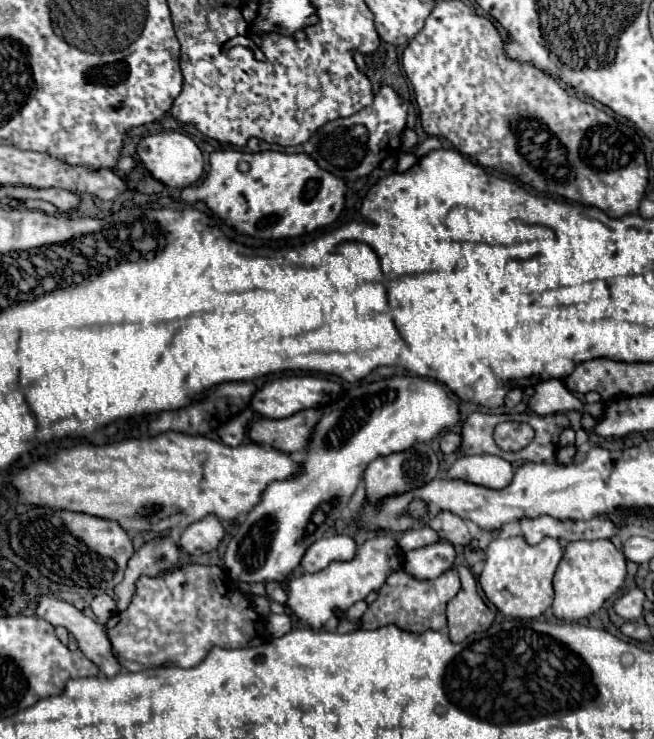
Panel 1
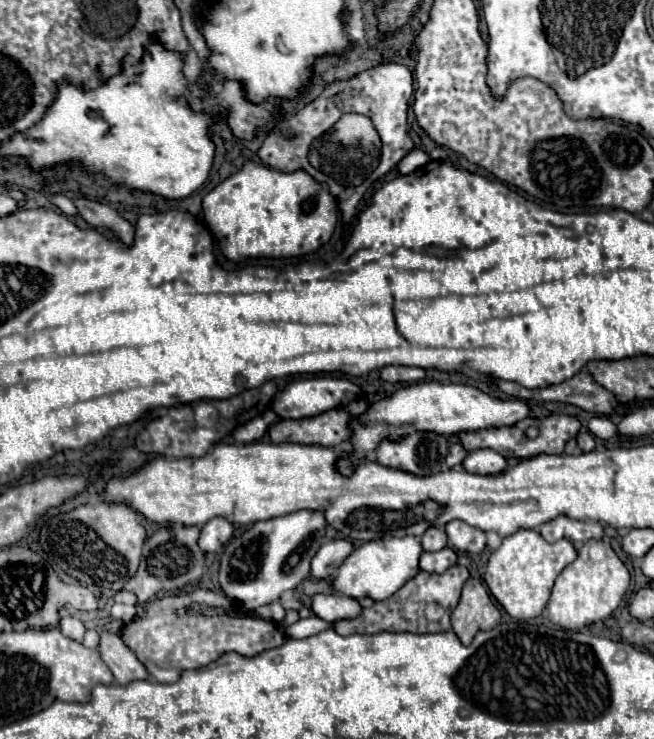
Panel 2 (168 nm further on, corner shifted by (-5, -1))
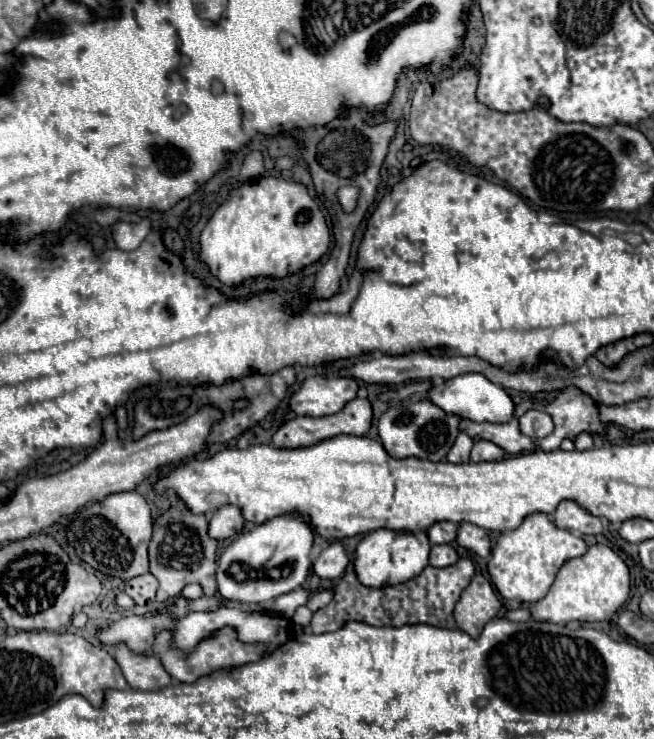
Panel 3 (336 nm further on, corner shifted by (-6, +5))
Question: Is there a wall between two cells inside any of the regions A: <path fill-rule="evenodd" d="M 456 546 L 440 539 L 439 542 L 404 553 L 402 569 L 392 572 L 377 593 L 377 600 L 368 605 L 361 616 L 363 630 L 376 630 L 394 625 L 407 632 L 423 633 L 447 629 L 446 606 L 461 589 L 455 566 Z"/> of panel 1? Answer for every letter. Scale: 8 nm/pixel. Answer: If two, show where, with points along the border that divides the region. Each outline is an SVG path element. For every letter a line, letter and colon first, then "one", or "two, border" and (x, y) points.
A: two, border (454, 567), (451, 566), (434, 578), (415, 577), (401, 569)

